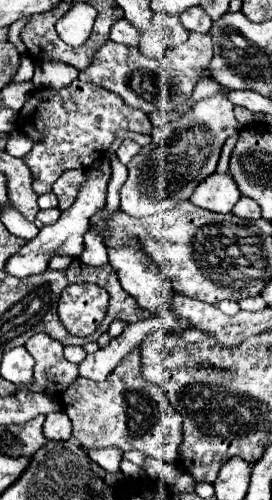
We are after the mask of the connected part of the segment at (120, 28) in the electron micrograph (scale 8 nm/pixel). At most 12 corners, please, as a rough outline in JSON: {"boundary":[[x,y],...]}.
{"boundary":[[120,18],[110,38],[136,46],[136,28]]}

